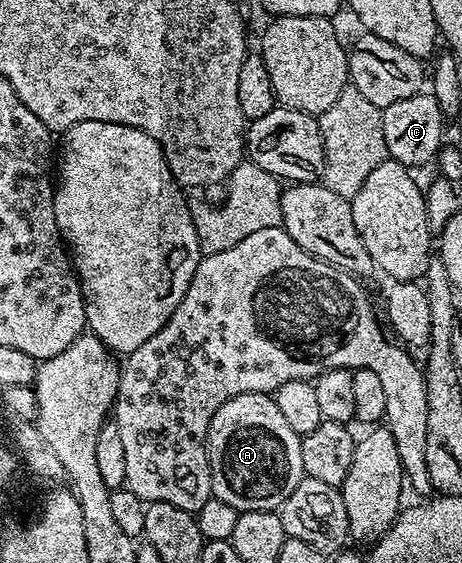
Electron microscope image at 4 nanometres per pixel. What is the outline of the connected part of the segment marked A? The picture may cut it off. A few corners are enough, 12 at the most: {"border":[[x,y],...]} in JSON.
{"border":[[231,397],[209,422],[212,498],[277,511],[306,478],[276,398]]}

